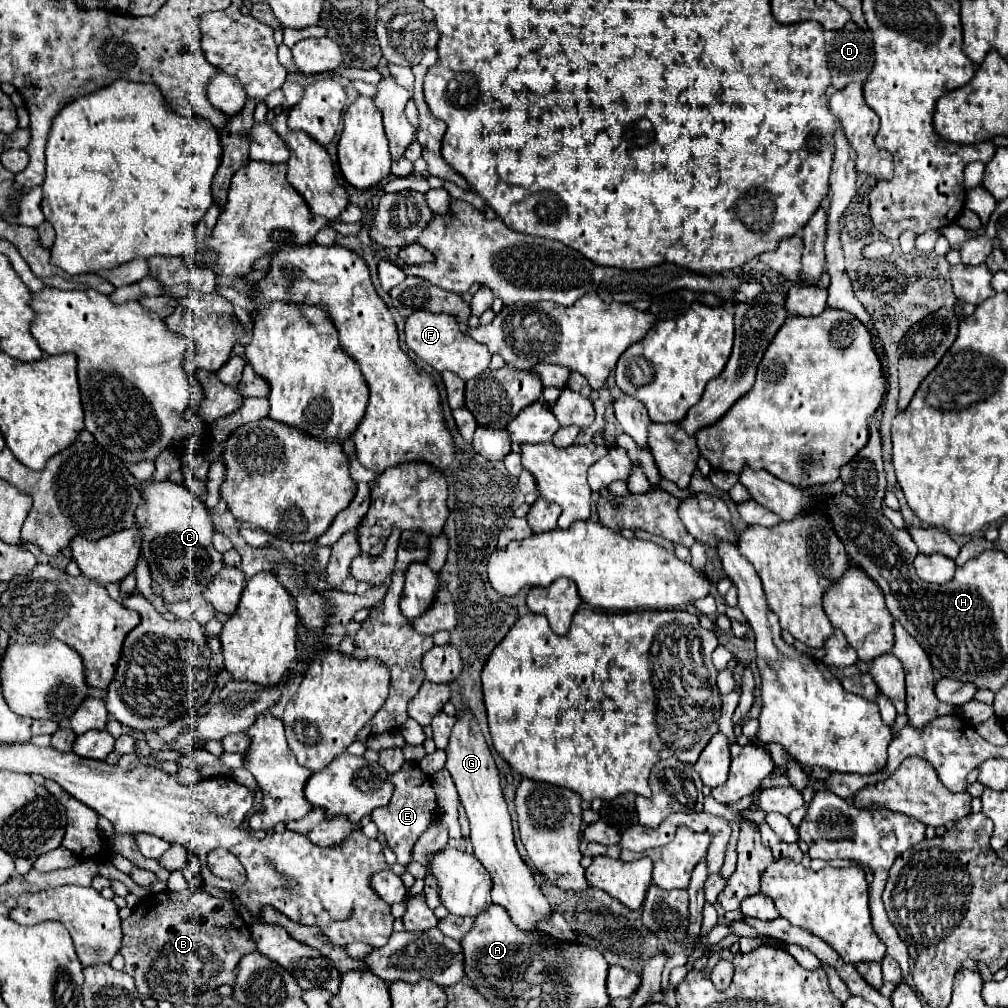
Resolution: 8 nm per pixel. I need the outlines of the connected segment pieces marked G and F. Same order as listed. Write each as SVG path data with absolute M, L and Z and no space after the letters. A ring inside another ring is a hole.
M466 708L456 716L456 724L452 728L448 746L446 746L446 770L452 774L456 790L460 794L460 802L468 814L470 820L470 840L474 846L474 856L482 862L482 866L488 870L492 878L492 902L500 904L508 910L510 918L516 922L516 926L524 930L534 930L538 926L538 920L548 918L552 912L550 902L540 892L538 884L532 878L530 868L520 858L514 834L512 834L512 820L506 808L506 800L502 796L500 788L500 774L494 762L494 756L484 740L484 734L472 716L472 712Z
M424 310L412 314L406 320L406 346L412 352L416 352L416 356L420 356L434 370L438 372L450 370L456 376L460 376L464 382L482 374L488 368L490 358L492 358L484 344L460 332L458 322L450 314L428 314Z

